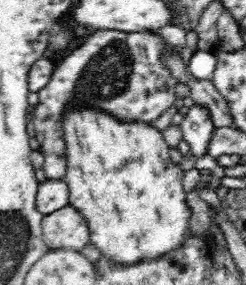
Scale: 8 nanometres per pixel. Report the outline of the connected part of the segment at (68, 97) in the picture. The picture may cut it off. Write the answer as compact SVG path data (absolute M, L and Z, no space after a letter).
M99 30L92 32L91 35L88 36L86 41L78 47L76 50L73 50L69 56L61 59L57 62L56 70L49 81L49 84L42 88L39 93L39 104L36 104L31 109L31 120L33 122L34 128L31 130L34 137L40 143L39 150L43 153L44 156L44 173L49 179L61 179L66 175L67 165L68 165L68 151L65 141L65 120L64 118L68 116L69 113L73 112L73 110L81 110L81 109L89 109L92 112L103 112L106 116L113 117L113 120L117 120L117 122L122 122L123 125L136 125L137 123L141 123L142 125L153 126L154 122L156 122L157 118L167 110L167 108L171 108L173 106L173 102L175 102L175 85L178 83L177 79L171 75L170 71L162 64L162 47L163 44L166 44L165 39L154 33L149 31L140 32L140 31L130 31L124 32L119 30Z

